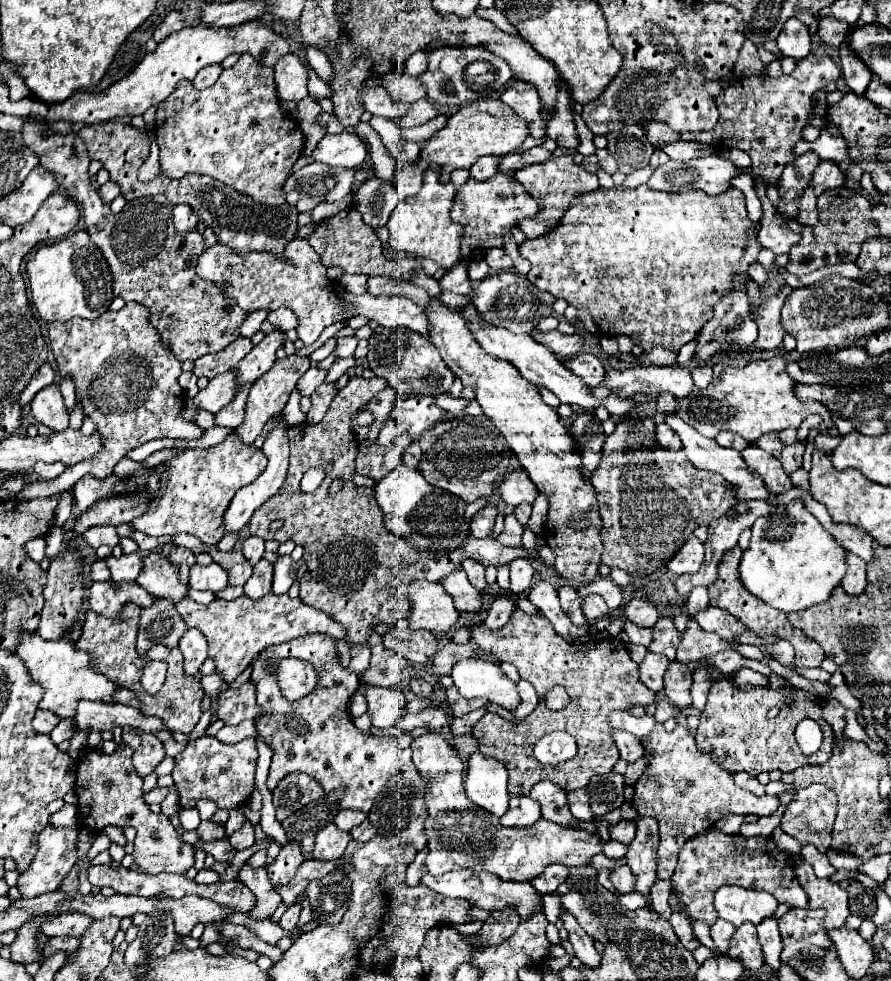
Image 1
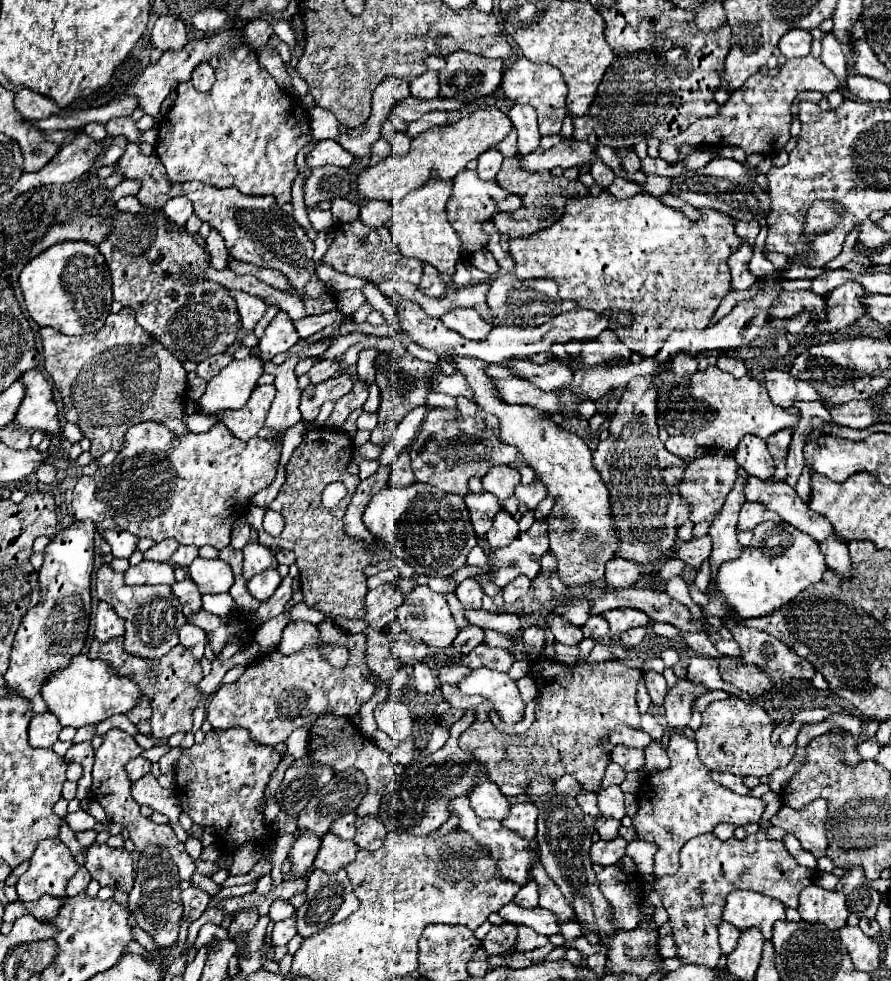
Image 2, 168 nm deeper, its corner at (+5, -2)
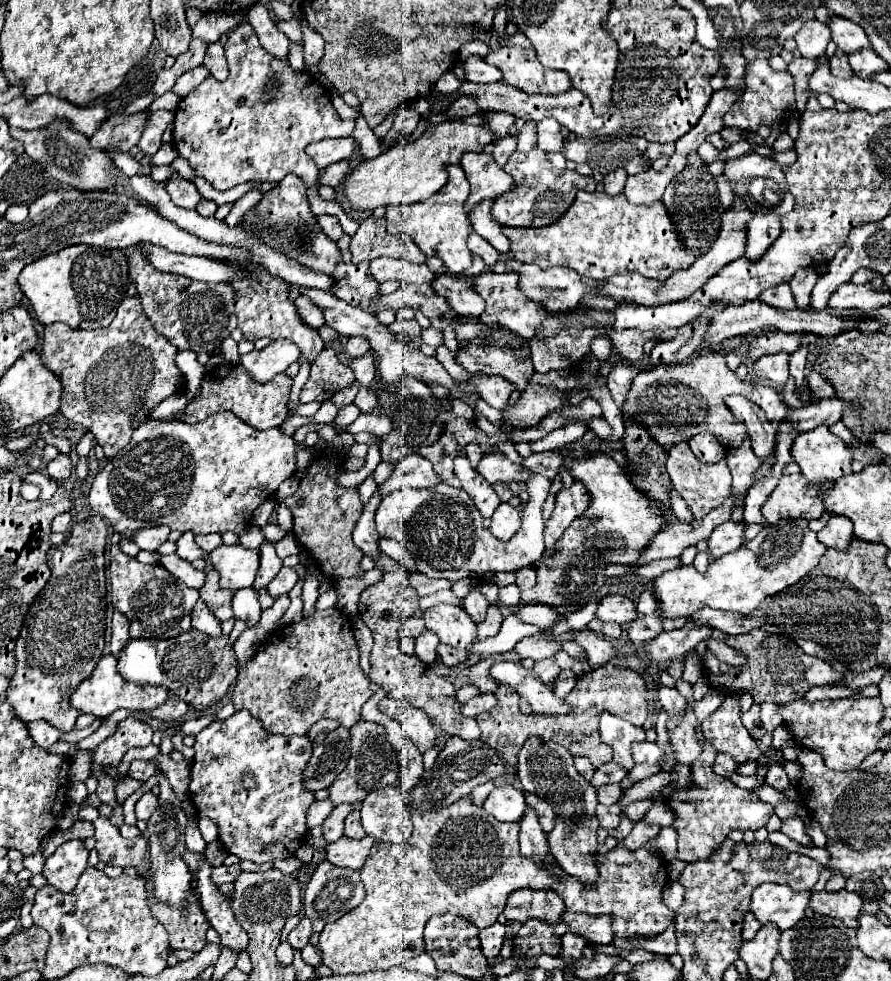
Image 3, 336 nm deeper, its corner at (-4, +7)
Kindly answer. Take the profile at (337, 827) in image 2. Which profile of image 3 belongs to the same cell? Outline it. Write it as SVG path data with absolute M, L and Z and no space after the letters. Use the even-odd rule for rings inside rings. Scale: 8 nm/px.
M355 809L355 811L347 817L347 823L345 823L345 837L351 837L351 839L363 839L363 837L365 837L365 831L363 831L363 827L361 827L359 809Z

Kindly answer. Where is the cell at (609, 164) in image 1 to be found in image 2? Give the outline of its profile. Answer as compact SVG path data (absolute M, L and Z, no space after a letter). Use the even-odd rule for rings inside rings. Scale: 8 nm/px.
M600 158L596 162L592 162L592 168L590 168L590 174L594 176L594 180L602 186L602 188L608 188L610 182L614 180L614 170L610 166L606 166Z

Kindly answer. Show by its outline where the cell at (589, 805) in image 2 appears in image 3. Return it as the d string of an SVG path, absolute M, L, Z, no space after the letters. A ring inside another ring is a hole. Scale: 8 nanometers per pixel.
M603 785L597 789L597 795L603 805L615 805L615 803L619 803L623 789L621 789L621 785Z

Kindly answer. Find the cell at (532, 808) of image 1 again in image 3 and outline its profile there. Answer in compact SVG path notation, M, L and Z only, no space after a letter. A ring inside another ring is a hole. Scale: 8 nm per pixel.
M525 793L525 799L527 799L527 805L529 805L529 807L535 807L543 831L549 833L549 831L555 827L555 811L551 809L551 805L545 803L543 799L531 795L531 793Z

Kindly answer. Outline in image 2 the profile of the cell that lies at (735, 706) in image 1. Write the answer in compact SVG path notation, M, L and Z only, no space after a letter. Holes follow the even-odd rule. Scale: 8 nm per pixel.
M735 695L718 702L710 702L702 712L702 726L696 730L698 756L708 770L716 772L732 772L736 776L768 776L776 768L786 766L790 756L796 752L796 742L792 746L782 746L780 742L772 742L774 722L770 722L764 712L762 700L752 697L746 703Z

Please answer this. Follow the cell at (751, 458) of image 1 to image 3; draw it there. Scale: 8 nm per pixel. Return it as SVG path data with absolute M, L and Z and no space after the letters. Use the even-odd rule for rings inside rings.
M729 395L723 401L725 401L727 409L735 415L735 419L745 423L747 435L751 439L753 453L759 459L765 459L767 455L771 455L771 451L775 449L777 423L771 423L765 417L763 409L759 405L755 405L751 399L743 397L743 395Z

